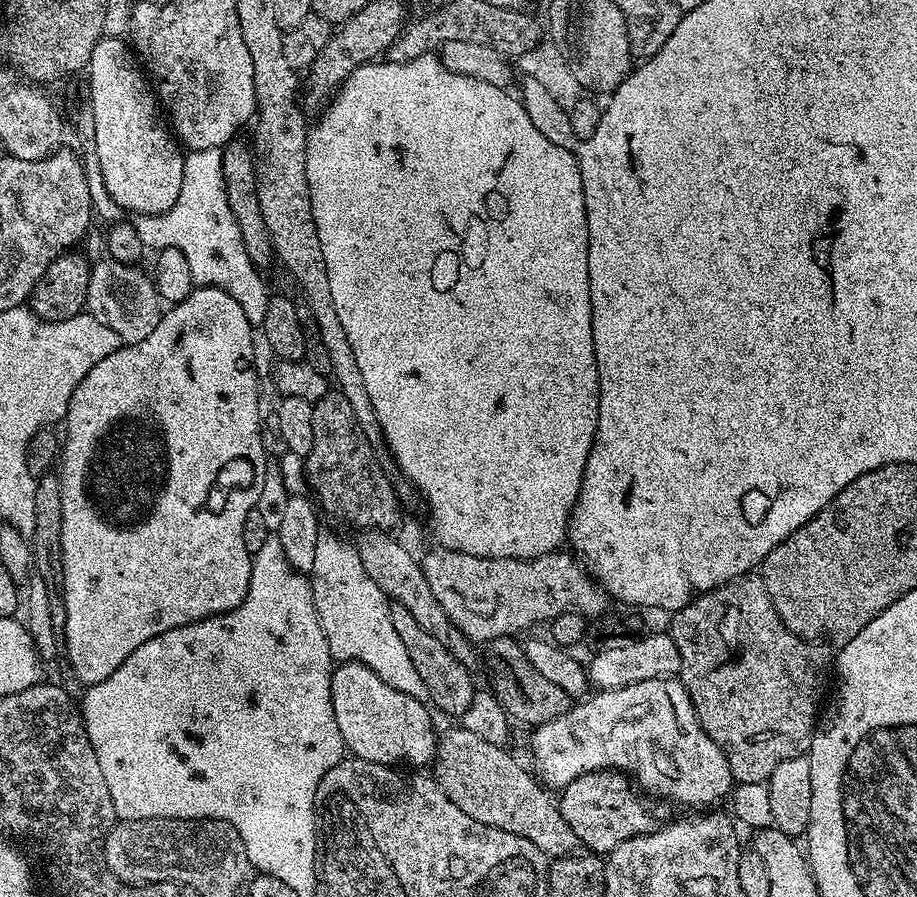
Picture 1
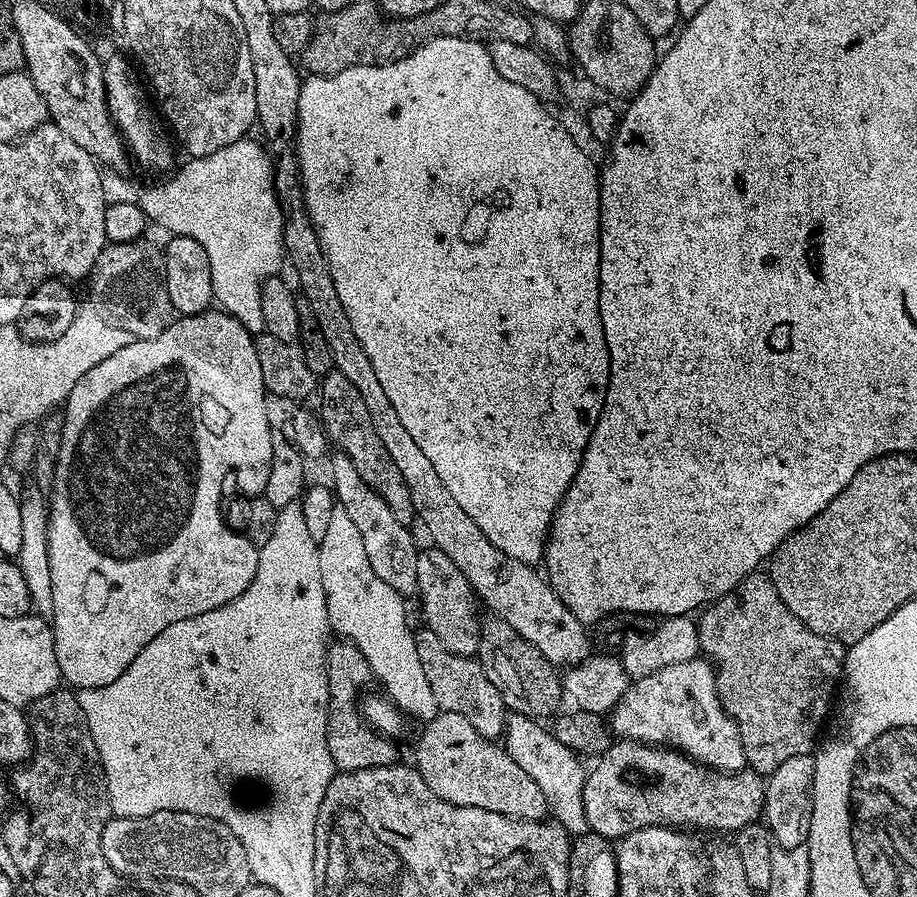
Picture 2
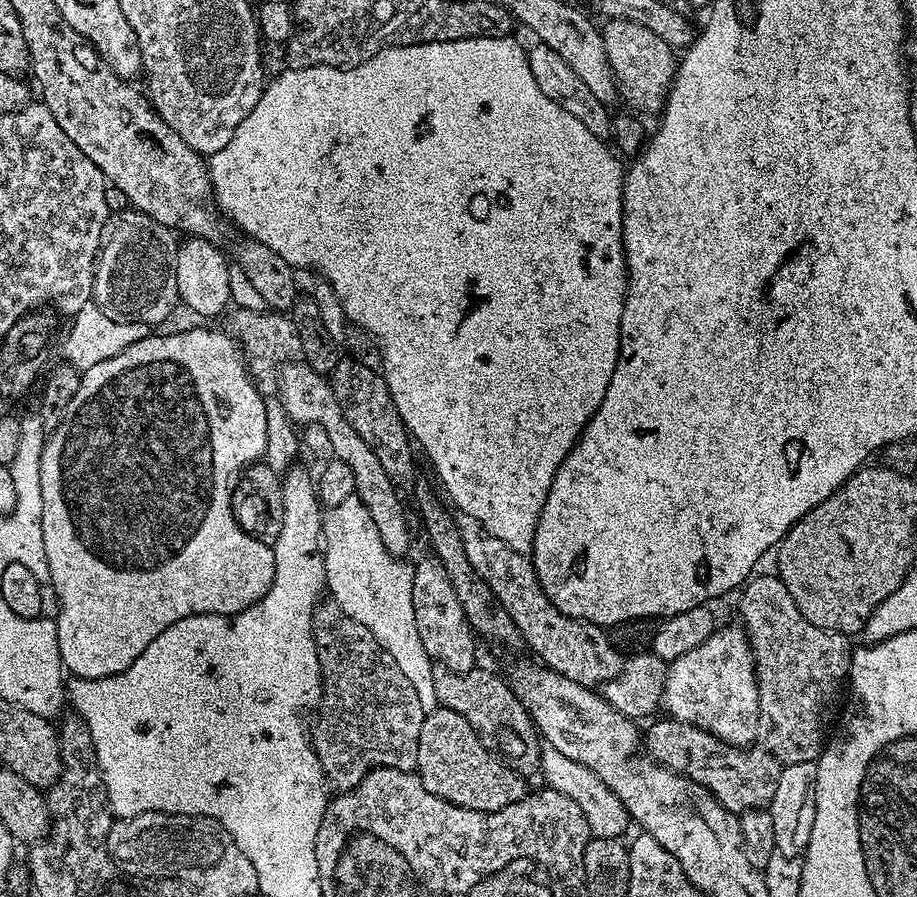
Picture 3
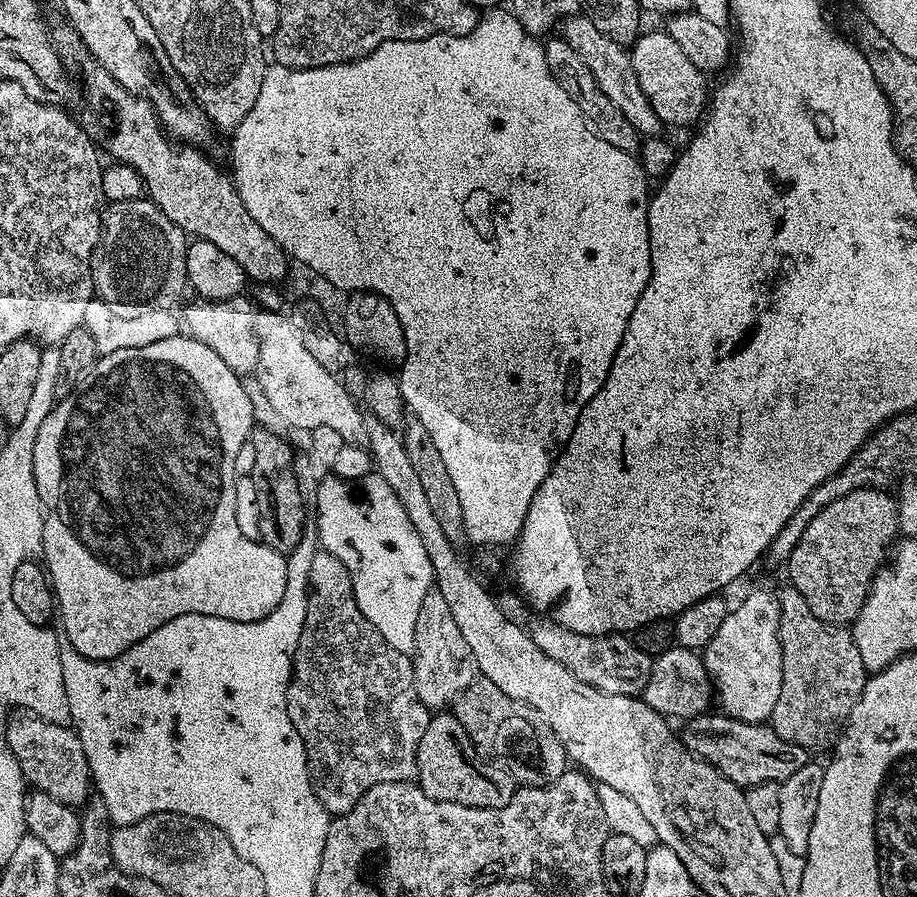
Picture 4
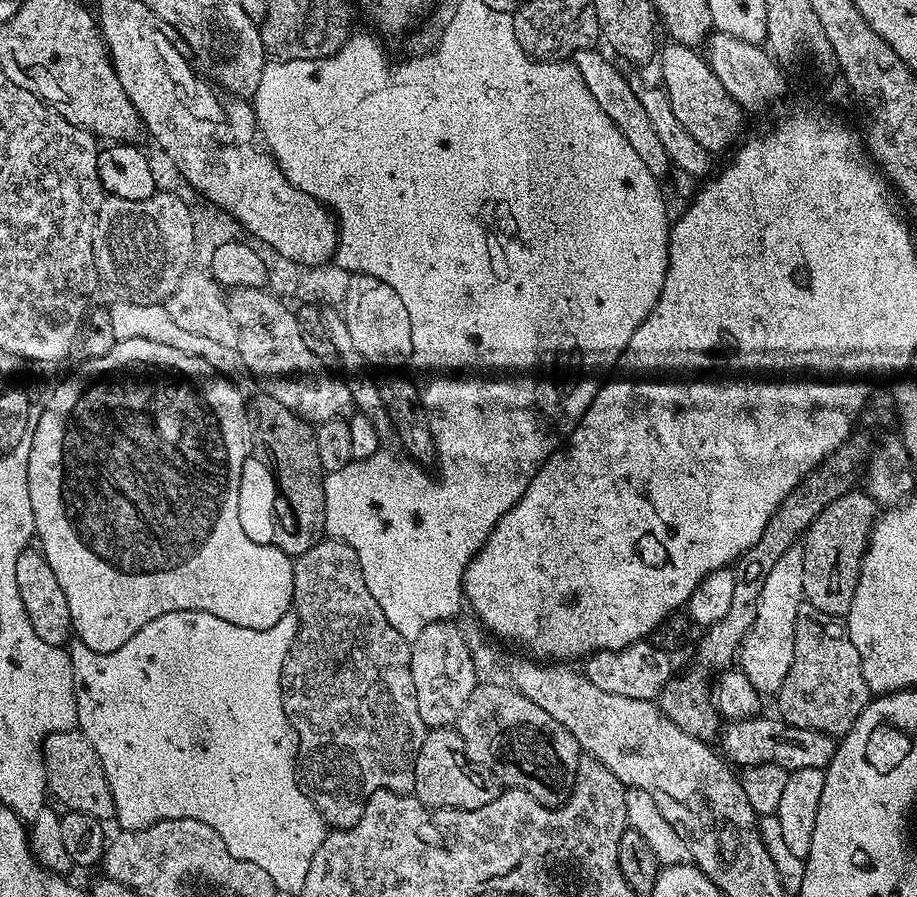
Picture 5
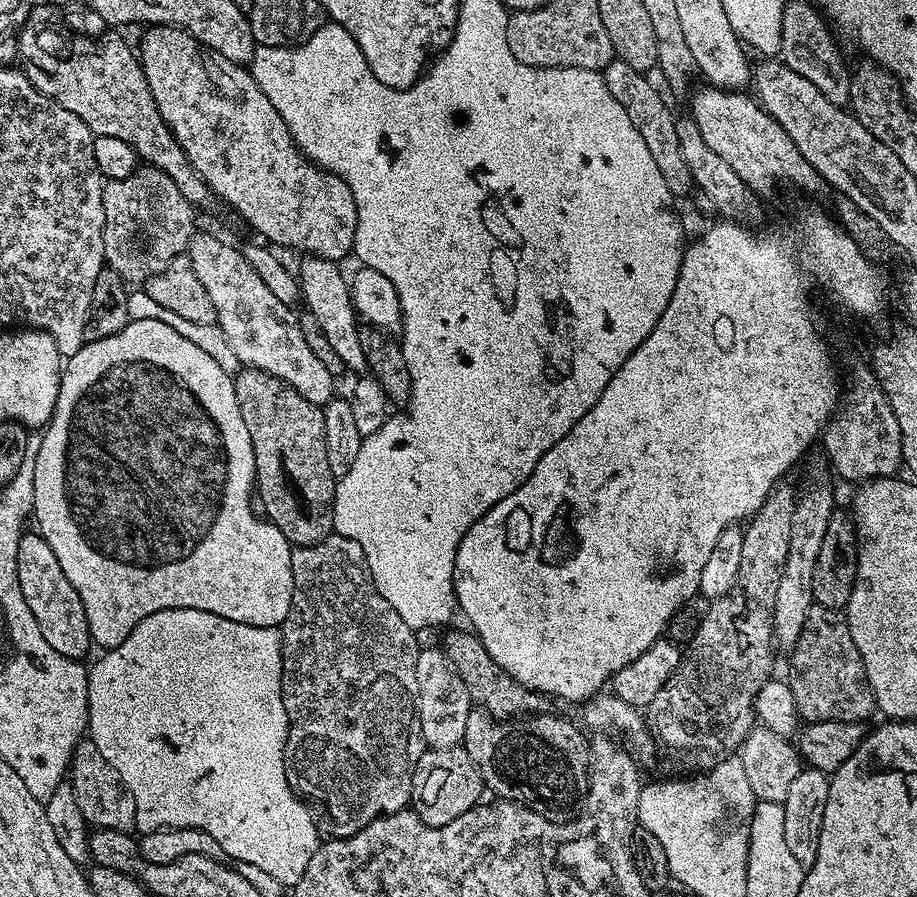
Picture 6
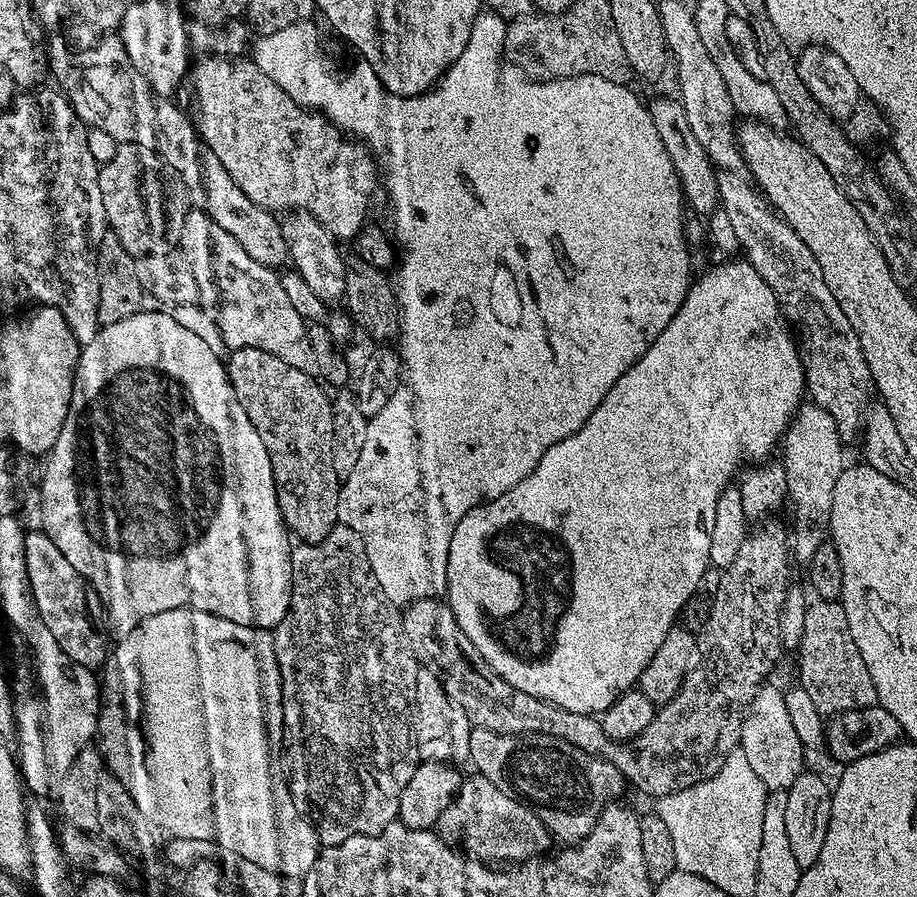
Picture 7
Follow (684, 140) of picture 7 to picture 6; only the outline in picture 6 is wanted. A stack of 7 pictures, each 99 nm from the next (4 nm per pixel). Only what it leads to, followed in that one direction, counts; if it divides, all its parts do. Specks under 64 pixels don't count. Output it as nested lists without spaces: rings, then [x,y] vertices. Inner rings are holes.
[[[613,58],[606,65],[602,75],[610,94],[614,94],[618,102],[622,102],[626,114],[630,114],[630,122],[634,122],[638,134],[642,134],[651,156],[654,157],[654,162],[658,162],[658,170],[662,170],[662,178],[666,178],[666,186],[670,186],[672,197],[680,198],[688,195],[691,197],[694,192],[692,175],[686,166],[686,158],[682,158],[680,148],[676,144],[678,142],[677,117],[672,116],[667,102],[660,97],[659,90],[648,81],[649,77],[645,73],[636,72],[634,66],[626,66],[626,62],[618,58]]]

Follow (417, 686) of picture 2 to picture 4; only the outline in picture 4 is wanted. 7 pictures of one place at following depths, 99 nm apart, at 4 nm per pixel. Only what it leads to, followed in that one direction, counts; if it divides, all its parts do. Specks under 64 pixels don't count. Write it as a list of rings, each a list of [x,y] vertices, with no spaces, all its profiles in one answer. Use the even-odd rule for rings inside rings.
[[[369,474],[359,480],[336,479],[336,492],[344,492],[344,504],[336,504],[336,512],[332,512],[332,516],[314,516],[314,531],[318,537],[319,547],[323,551],[334,554],[334,558],[338,558],[338,562],[342,562],[342,566],[346,566],[346,570],[352,579],[354,598],[358,602],[362,614],[366,614],[366,618],[374,626],[374,630],[378,630],[378,634],[382,634],[382,638],[386,638],[386,642],[390,642],[390,646],[394,646],[394,650],[409,654],[415,653],[414,622],[418,622],[418,610],[422,610],[422,600],[434,588],[434,575],[430,558],[426,554],[426,546],[422,544],[422,538],[418,538],[418,530],[414,530],[398,494],[390,488],[390,482],[386,482],[379,474]]]

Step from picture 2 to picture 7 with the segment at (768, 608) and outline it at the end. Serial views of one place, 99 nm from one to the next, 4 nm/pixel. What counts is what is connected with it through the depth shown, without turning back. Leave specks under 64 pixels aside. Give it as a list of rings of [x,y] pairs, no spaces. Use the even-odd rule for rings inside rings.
[[[822,599],[815,603],[809,603],[804,610],[798,647],[799,687],[810,694],[811,701],[824,718],[837,716],[839,712],[873,707],[877,703],[874,678],[870,678],[870,670],[866,670],[866,662],[862,662],[862,654],[858,654],[858,646],[854,646],[854,638],[850,638],[843,604]]]

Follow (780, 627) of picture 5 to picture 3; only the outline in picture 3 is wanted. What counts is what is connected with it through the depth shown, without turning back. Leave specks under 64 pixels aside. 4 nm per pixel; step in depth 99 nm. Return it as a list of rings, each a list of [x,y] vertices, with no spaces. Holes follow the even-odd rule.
[[[717,627],[715,632],[702,642],[702,646],[690,650],[690,654],[682,654],[682,658],[668,664],[668,676],[662,699],[663,711],[673,720],[690,722],[710,734],[714,734],[722,742],[742,748],[751,745],[760,731],[760,685],[756,683],[756,658],[752,647],[748,644],[748,635],[743,627]]]

